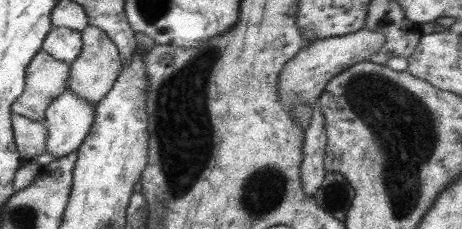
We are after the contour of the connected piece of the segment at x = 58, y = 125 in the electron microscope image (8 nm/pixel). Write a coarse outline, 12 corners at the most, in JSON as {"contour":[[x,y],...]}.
{"contour":[[65,88],[44,113],[45,153],[76,151],[95,105]]}

